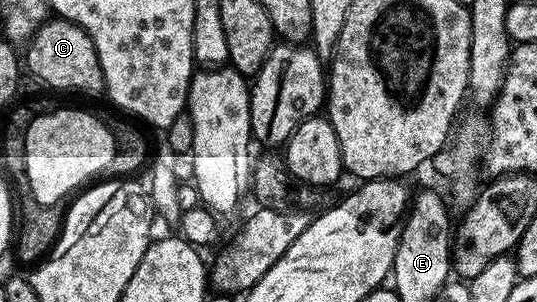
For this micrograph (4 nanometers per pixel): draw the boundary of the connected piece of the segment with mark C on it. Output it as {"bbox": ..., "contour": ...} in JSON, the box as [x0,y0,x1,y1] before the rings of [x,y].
{"bbox":[26,19,104,96],"contour":[[[48,19],[47,23],[35,31],[26,48],[26,71],[28,68],[41,83],[59,92],[84,92],[87,96],[95,96],[98,92],[100,95],[104,91],[103,71],[93,46],[93,38],[89,38],[87,31],[71,20]]]}

